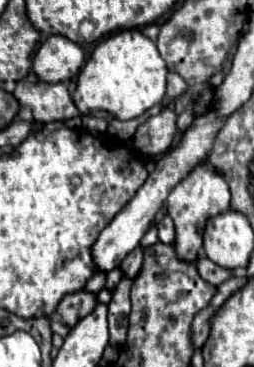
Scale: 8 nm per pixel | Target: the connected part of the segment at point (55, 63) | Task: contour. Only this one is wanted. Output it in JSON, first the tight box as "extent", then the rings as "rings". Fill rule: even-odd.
{"extent":[34,36,84,82],"rings":[[[48,36],[34,54],[34,72],[42,82],[66,82],[78,76],[84,50],[66,36]]]}

